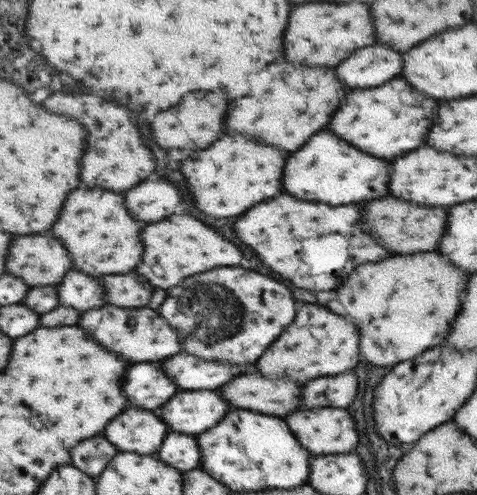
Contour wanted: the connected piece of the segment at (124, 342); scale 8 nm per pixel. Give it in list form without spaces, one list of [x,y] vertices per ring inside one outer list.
[[[108,303],[102,308],[82,311],[76,325],[92,335],[100,345],[104,345],[108,352],[124,356],[124,361],[132,364],[160,361],[182,353],[178,331],[162,315],[158,315],[158,311],[148,307],[132,309]]]

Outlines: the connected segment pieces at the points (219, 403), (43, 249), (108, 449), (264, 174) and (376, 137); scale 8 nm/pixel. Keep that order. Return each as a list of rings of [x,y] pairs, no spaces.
[[[183,390],[158,413],[172,432],[198,435],[215,428],[232,410],[234,407],[216,390]]]
[[[42,234],[20,236],[14,240],[8,254],[10,254],[10,258],[6,260],[6,273],[24,279],[30,288],[59,285],[66,273],[72,270],[70,251],[58,240],[58,237],[54,238],[50,234],[46,234],[46,236],[42,236]]]
[[[102,434],[81,441],[72,450],[70,464],[78,470],[97,478],[119,453],[118,447]]]
[[[238,132],[216,140],[206,150],[190,154],[190,158],[184,160],[182,166],[188,182],[188,192],[190,196],[194,196],[196,208],[216,218],[228,218],[248,210],[258,202],[282,194],[286,158],[288,152],[282,152],[280,148],[262,144],[258,140],[250,140],[248,136]]]
[[[398,76],[372,88],[351,89],[344,96],[344,106],[338,108],[328,130],[334,130],[344,140],[350,140],[360,151],[378,158],[396,158],[424,146],[428,132],[438,116],[438,99],[426,97],[406,79]]]

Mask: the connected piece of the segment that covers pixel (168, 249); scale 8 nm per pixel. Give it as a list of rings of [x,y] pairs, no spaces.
[[[172,214],[162,222],[148,224],[142,230],[142,240],[146,252],[142,262],[133,270],[148,279],[154,288],[169,289],[178,286],[188,276],[208,272],[220,266],[236,266],[244,258],[244,252],[238,244],[230,242],[216,228],[208,228],[204,222],[190,214]]]

